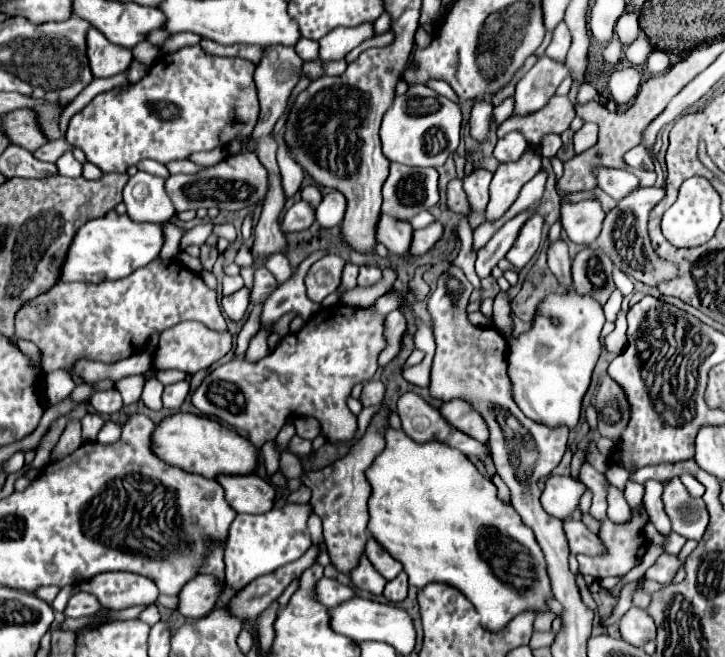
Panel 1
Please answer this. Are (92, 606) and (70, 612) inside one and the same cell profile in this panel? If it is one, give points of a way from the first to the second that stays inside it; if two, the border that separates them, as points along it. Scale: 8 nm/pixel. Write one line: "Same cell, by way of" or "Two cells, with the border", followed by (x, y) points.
Same cell, by way of (87, 611)

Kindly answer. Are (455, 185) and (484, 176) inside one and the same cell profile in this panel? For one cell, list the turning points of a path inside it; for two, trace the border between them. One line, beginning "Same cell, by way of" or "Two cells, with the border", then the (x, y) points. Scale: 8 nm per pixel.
Two cells, with the border (462, 180), (463, 188), (466, 190), (467, 196), (469, 197), (469, 202), (472, 203), (472, 213), (470, 213), (467, 216)

